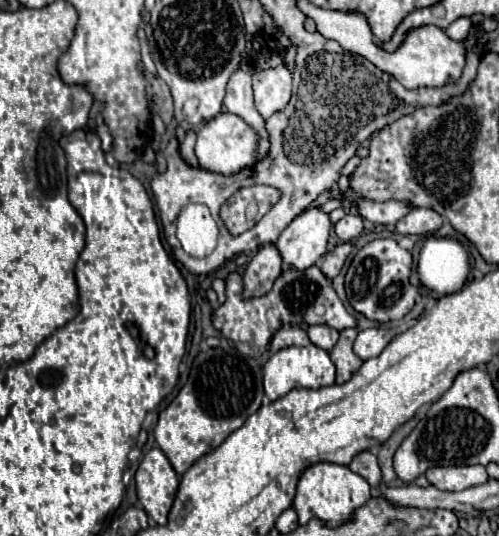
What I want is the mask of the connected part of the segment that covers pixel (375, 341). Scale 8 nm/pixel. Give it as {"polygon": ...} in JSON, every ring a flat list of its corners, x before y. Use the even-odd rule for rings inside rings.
{"polygon":[[374,327,374,329,366,329,366,331,360,331,356,341,354,341,354,353,366,361,366,359,372,359,376,355,382,353,382,349,392,341,390,333,382,327]]}

